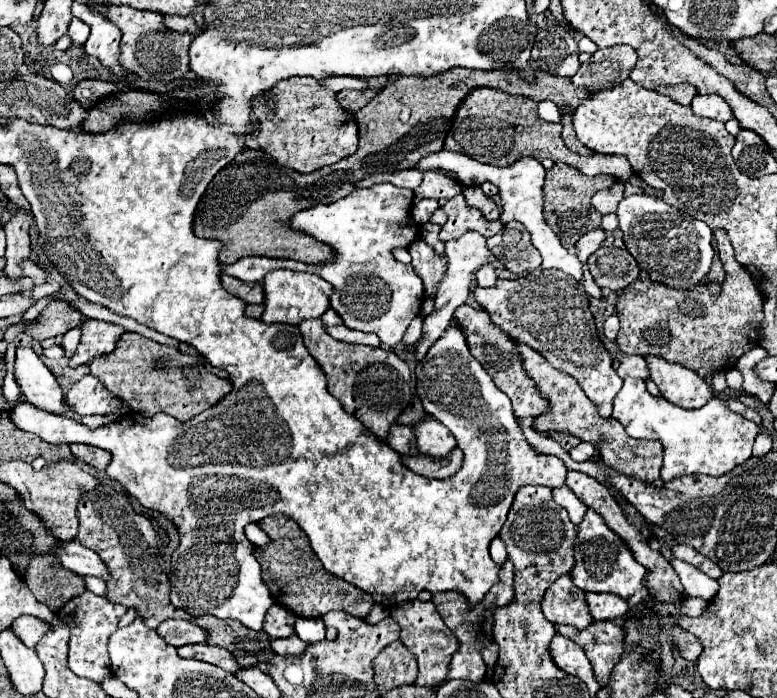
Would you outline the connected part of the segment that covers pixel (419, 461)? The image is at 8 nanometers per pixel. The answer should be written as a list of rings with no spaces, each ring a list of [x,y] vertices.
[[[455,448],[445,458],[431,458],[431,456],[423,456],[423,454],[403,456],[403,464],[421,476],[445,480],[445,478],[451,478],[459,472],[459,468],[463,464],[463,452],[459,448]]]

